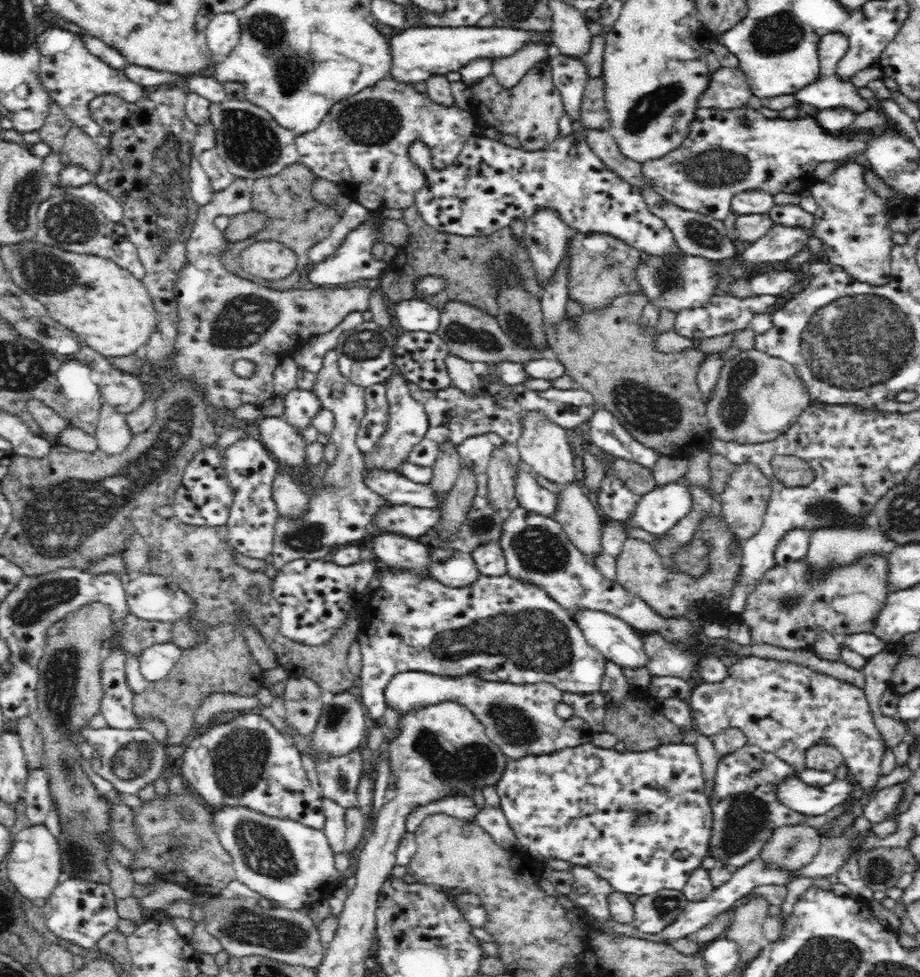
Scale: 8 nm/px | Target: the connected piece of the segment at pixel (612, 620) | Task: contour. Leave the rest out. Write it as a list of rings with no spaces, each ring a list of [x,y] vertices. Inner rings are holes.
[[[576,606],[571,611],[572,619],[576,623],[587,641],[596,648],[605,659],[612,659],[621,668],[630,667],[638,669],[647,665],[648,658],[642,648],[639,632],[635,627],[630,626],[624,619],[603,610],[592,610],[586,606]]]

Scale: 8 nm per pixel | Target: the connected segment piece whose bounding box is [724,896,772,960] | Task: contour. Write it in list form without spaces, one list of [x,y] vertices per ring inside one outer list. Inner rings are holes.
[[[765,896],[747,898],[734,908],[732,924],[724,936],[742,944],[745,955],[742,960],[752,958],[768,940],[763,930],[763,922],[770,916],[772,903]]]

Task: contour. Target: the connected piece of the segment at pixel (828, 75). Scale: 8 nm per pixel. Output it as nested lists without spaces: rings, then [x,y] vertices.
[[[828,33],[818,38],[816,46],[819,56],[819,72],[816,80],[799,90],[796,93],[796,98],[802,103],[810,104],[817,113],[826,109],[846,109],[857,116],[868,112],[870,109],[877,109],[875,101],[862,98],[858,91],[859,88],[839,74],[838,63],[849,48],[849,37],[845,37],[840,33]]]

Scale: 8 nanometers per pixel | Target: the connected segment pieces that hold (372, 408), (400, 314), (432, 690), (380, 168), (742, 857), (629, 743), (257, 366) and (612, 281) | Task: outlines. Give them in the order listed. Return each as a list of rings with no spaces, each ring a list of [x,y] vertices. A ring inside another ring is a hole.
[[[385,383],[365,389],[365,413],[356,434],[356,444],[362,452],[370,450],[385,430],[388,411],[386,392]]]
[[[421,300],[400,301],[396,304],[395,318],[404,332],[424,331],[436,333],[441,310]]]
[[[401,671],[391,679],[385,692],[385,704],[402,711],[417,703],[434,703],[452,700],[463,703],[486,727],[488,736],[504,751],[509,759],[519,759],[528,754],[550,754],[554,750],[568,746],[578,746],[582,742],[590,742],[594,733],[592,728],[580,718],[563,720],[557,714],[558,704],[562,703],[560,690],[550,685],[514,685],[508,682],[495,682],[482,679],[480,675],[438,675],[428,671]]]
[[[380,79],[372,86],[364,87],[356,94],[338,100],[320,124],[295,138],[300,164],[314,177],[338,185],[344,195],[354,204],[369,212],[380,210],[410,210],[415,207],[416,198],[427,186],[426,176],[408,158],[408,147],[415,140],[423,141],[431,149],[435,170],[445,170],[452,166],[463,152],[464,145],[472,139],[472,130],[477,122],[474,111],[462,109],[454,104],[446,106],[424,96],[413,85],[398,85],[392,80]]]
[[[750,744],[721,757],[709,784],[713,815],[709,856],[714,858],[716,866],[742,868],[761,854],[777,828],[810,827],[810,815],[793,810],[780,799],[779,786],[786,779],[798,778],[801,770]]]
[[[630,694],[624,702],[610,702],[606,706],[603,731],[615,735],[618,740],[625,742],[628,751],[649,751],[661,745],[675,743],[681,745],[684,740],[683,730],[669,722],[660,712],[652,708],[646,710],[646,698]]]
[[[236,179],[225,190],[216,191],[212,199],[197,209],[197,220],[186,242],[183,269],[176,276],[172,294],[176,301],[176,334],[173,335],[172,350],[168,350],[168,366],[178,374],[195,376],[207,390],[207,399],[212,407],[235,409],[242,404],[261,405],[275,395],[273,374],[281,359],[292,357],[303,342],[313,335],[332,331],[350,312],[368,311],[372,289],[368,286],[338,286],[313,289],[290,289],[276,292],[276,300],[264,300],[264,286],[258,286],[251,280],[233,276],[220,261],[220,252],[228,244],[224,233],[216,227],[218,216],[234,217],[251,211],[250,182]],[[236,360],[250,360],[254,364],[254,373],[248,378],[241,378],[234,372]]]
[[[580,231],[576,233],[572,245],[574,245],[572,246],[574,260],[571,261],[569,291],[571,298],[579,300],[584,309],[600,309],[600,306],[607,305],[612,298],[624,292],[637,292],[632,272],[641,260],[638,249],[621,239],[612,237],[611,234]]]

